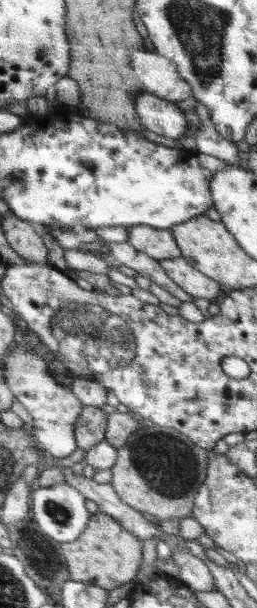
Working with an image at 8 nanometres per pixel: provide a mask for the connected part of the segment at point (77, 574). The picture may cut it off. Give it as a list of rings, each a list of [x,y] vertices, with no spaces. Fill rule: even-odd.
[[[98,511],[80,539],[64,543],[64,551],[68,557],[66,563],[70,563],[68,569],[72,571],[70,579],[104,586],[110,591],[136,581],[136,575],[144,563],[143,542],[114,518]]]

